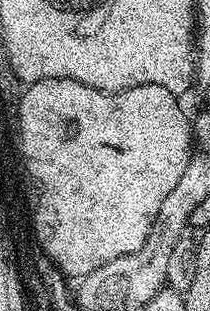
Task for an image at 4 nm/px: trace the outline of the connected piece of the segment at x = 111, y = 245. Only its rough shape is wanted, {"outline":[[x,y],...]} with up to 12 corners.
{"outline":[[162,85],[30,87],[56,271],[146,241],[194,154]]}

